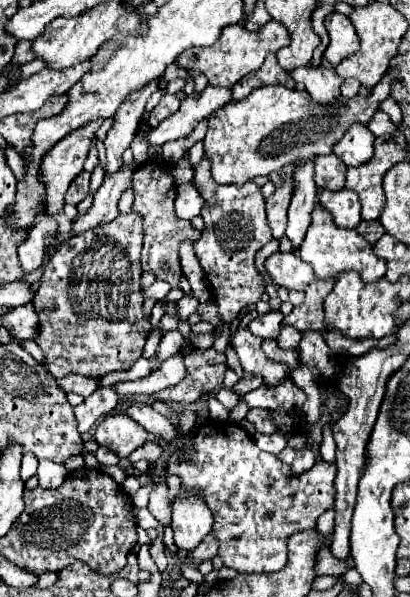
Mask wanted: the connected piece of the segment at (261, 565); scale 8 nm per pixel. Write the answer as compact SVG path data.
M213 422L199 426L193 434L195 456L187 462L181 460L181 454L187 452L187 446L177 444L169 446L171 458L167 472L181 478L185 488L201 488L205 494L205 502L215 516L213 536L219 540L219 556L223 564L241 572L241 574L267 574L279 572L287 564L287 540L291 534L315 528L317 518L333 508L335 502L335 462L317 462L309 472L291 478L289 466L283 464L275 454L267 454L257 448L255 440L241 430L237 424L229 422Z

